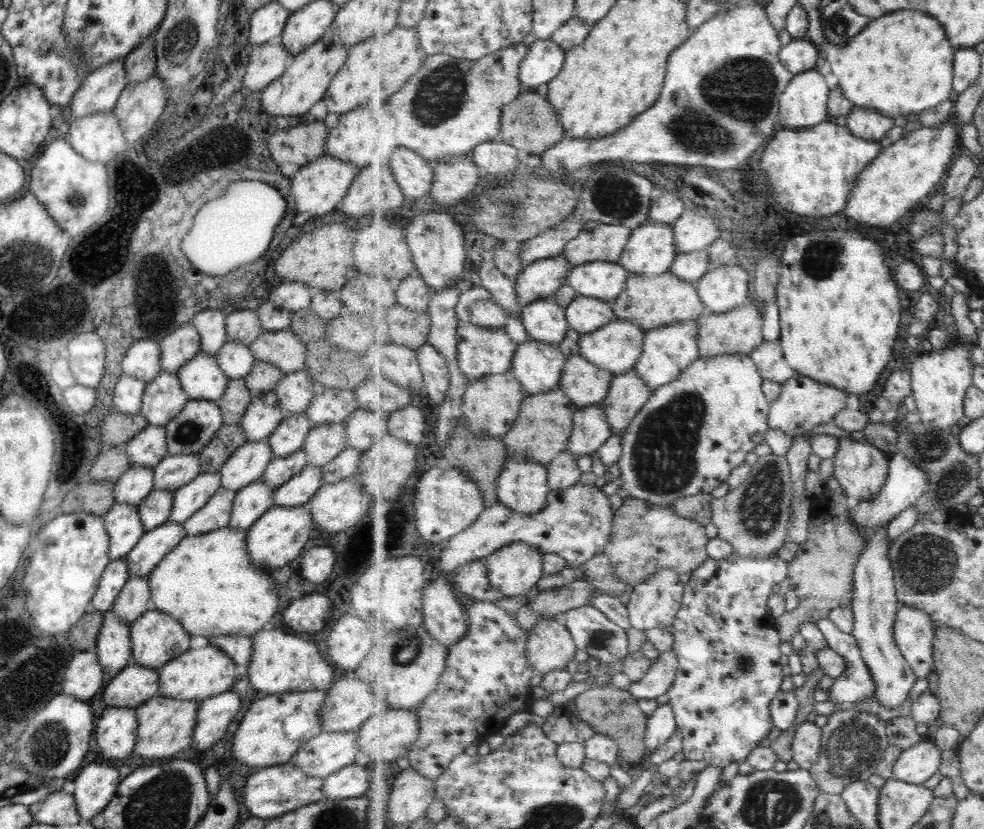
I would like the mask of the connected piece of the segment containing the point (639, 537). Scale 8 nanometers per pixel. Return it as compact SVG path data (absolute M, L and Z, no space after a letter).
M629 497L613 517L612 537L604 553L611 559L613 572L627 586L635 588L647 582L659 570L692 574L708 560L710 539L705 534L705 526L680 516L672 506L655 506L645 500Z

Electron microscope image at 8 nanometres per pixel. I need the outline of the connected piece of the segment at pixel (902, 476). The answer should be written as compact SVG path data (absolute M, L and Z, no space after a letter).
M897 452L892 457L889 464L888 481L885 482L883 492L869 500L869 502L854 503L851 505L851 521L856 524L859 531L868 536L870 528L878 528L878 526L887 526L893 518L897 518L903 510L916 505L917 500L929 490L929 475L927 471L923 471L921 467L913 464L911 459L907 459L901 452Z

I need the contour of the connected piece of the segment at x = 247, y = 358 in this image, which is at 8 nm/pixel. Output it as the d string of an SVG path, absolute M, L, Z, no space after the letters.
M227 340L213 355L219 368L228 379L243 379L254 361L248 345Z

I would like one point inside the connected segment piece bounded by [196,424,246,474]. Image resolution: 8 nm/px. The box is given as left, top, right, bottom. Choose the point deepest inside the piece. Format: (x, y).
(228, 438)

